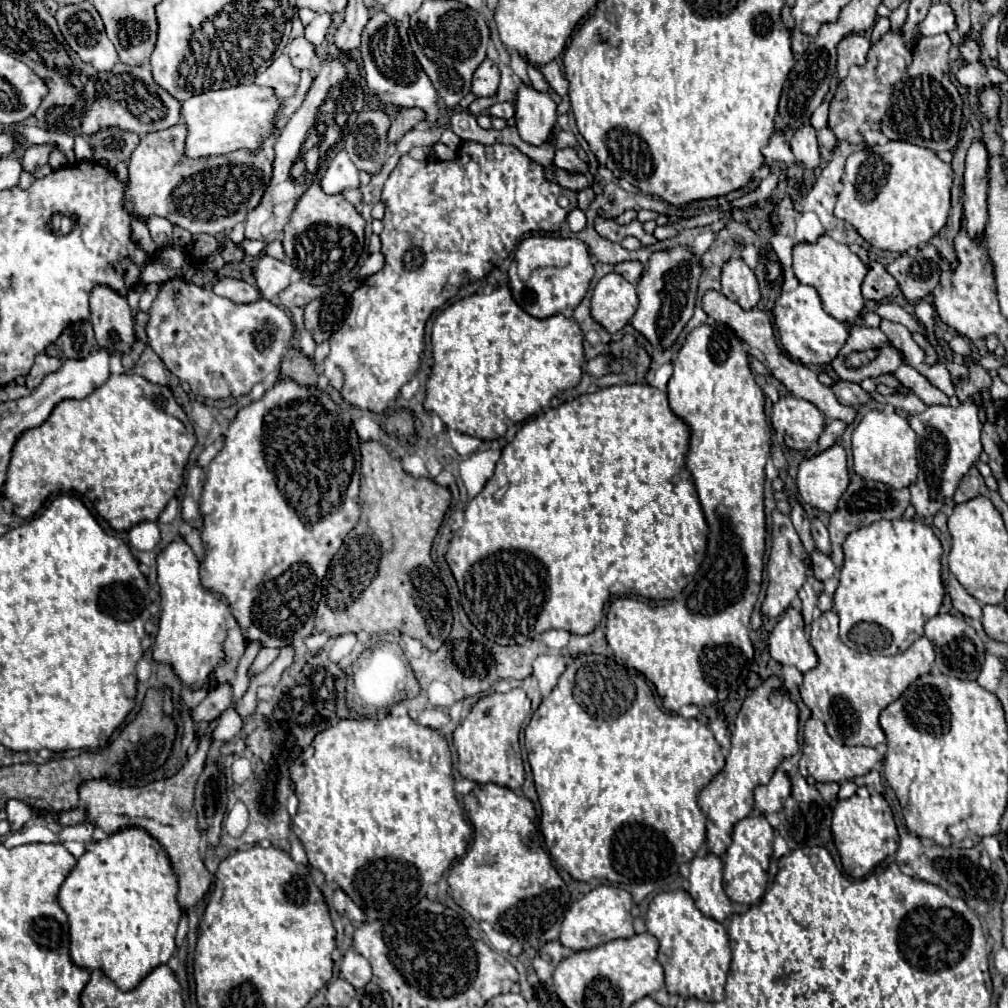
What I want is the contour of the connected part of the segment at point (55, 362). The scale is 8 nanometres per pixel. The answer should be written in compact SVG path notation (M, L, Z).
M39 354L35 358L35 364L27 376L27 388L33 390L35 386L39 386L39 382L49 374L49 372L55 372L57 368L61 366L61 360L59 358L53 358L53 356L47 356L47 354Z

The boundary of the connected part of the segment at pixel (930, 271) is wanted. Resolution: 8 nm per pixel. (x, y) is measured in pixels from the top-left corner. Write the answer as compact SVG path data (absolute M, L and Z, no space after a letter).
M933 244L901 254L885 266L885 270L899 282L907 300L923 300L939 284L941 258Z

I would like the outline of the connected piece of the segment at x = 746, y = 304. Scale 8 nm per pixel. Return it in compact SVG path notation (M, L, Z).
M729 258L721 268L723 294L729 300L737 300L743 308L755 308L759 302L759 282L755 272L743 262L743 258Z

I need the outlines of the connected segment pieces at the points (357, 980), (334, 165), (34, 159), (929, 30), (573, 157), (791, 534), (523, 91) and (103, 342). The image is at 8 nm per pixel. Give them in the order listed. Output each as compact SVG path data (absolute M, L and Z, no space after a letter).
M349 948L341 964L341 976L347 978L359 990L359 986L365 986L371 980L371 966L359 952Z
M339 150L329 164L325 176L321 178L321 188L325 194L339 194L345 188L359 188L359 170L345 150Z
M37 144L37 146L29 146L25 150L25 156L23 156L23 170L27 172L33 172L37 170L39 166L47 164L49 160L49 154L53 152L53 146L51 144Z
M935 2L929 8L927 18L919 24L919 30L921 30L923 36L935 36L935 34L941 34L941 32L951 34L955 28L957 28L957 22L955 22L953 8L945 2Z
M559 148L557 154L555 154L555 160L553 160L559 168L563 170L571 170L571 172L587 172L587 166L581 162L581 158L577 156L577 150L575 148Z
M773 510L773 526L771 526L771 554L769 554L769 562L767 562L767 596L761 604L761 614L767 618L777 618L781 616L791 600L797 596L797 590L803 586L805 582L805 572L807 572L807 564L805 558L807 554L803 554L803 544L799 542L799 536L795 534L795 528L791 526L791 520L781 514L779 510Z
M521 84L515 100L515 120L521 138L533 146L541 146L557 122L557 104L549 92Z
M97 284L91 290L89 306L97 346L107 346L111 354L129 352L135 334L127 296L105 284Z

